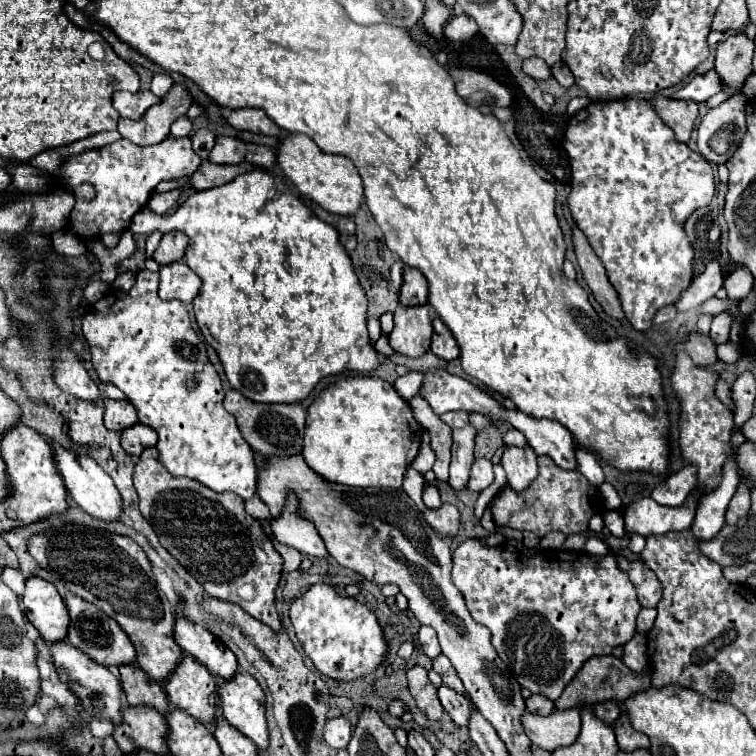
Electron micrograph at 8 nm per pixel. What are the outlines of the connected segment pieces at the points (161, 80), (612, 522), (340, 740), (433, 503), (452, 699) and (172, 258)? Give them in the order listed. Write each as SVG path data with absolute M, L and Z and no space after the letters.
M156 73L152 79L152 93L158 97L164 97L172 89L172 85L174 85L174 81L168 73Z
M604 511L602 517L604 517L604 525L610 529L612 535L624 537L624 519L620 517L620 513L616 513L616 511Z
M334 717L326 721L324 739L332 749L344 749L352 737L352 725L344 717Z
M428 485L428 487L424 489L424 503L426 503L426 507L430 507L430 509L436 509L436 507L442 505L440 489L438 489L436 485Z
M440 687L438 689L438 697L440 697L440 701L442 701L442 707L450 713L450 717L452 717L452 721L456 723L456 725L468 725L470 723L470 717L472 717L472 711L476 709L474 707L474 703L472 703L472 699L468 697L468 695L462 695L462 693L456 693L456 691L452 691L452 689L448 689L448 687Z
M170 231L170 233L162 235L162 241L154 253L154 261L158 265L170 265L170 263L182 261L186 245L188 245L188 237L184 237L184 233Z

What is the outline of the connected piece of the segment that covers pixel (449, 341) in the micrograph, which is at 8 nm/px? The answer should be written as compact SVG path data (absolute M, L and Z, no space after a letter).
M434 317L432 321L434 325L434 335L432 335L432 353L438 355L440 359L458 359L460 357L460 349L456 339L452 337L450 329L440 321L440 317Z

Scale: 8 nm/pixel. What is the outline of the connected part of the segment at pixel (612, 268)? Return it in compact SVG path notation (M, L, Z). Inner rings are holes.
M640 95L618 101L596 101L584 107L568 123L564 149L572 165L570 213L604 263L608 279L620 295L626 319L636 331L648 331L658 309L674 305L692 283L694 249L684 233L684 221L692 211L712 201L716 193L712 165L686 143L676 141L674 131L656 115L648 99Z

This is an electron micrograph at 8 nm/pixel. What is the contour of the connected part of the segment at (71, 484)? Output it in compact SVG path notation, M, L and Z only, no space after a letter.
M52 443L52 449L54 449L54 459L58 463L58 471L62 473L66 489L68 489L70 497L74 499L74 503L78 507L82 507L88 515L92 515L96 519L102 519L106 523L120 521L122 499L120 499L120 493L116 491L114 481L110 479L110 475L104 469L98 469L98 465L90 457L76 455L76 453L72 453L72 451L68 451L60 445L54 445L54 443Z

